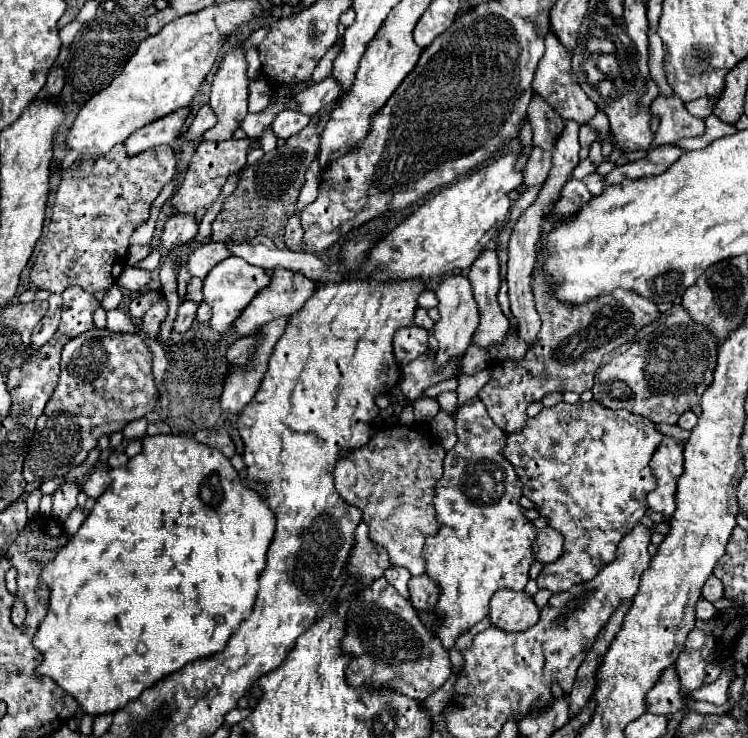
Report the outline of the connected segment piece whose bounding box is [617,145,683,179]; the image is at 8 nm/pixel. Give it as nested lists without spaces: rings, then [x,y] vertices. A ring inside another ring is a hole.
[[[663,145],[663,147],[657,147],[657,149],[649,151],[647,157],[643,157],[639,161],[625,163],[617,169],[625,179],[653,177],[653,175],[659,175],[659,173],[667,171],[681,157],[681,153],[683,153],[683,149],[679,149],[675,145]]]

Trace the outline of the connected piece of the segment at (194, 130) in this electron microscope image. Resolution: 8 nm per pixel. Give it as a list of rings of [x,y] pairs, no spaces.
[[[209,105],[201,107],[201,109],[197,111],[197,115],[195,115],[193,125],[191,125],[183,135],[181,135],[181,137],[183,137],[183,141],[191,143],[191,141],[201,139],[201,135],[203,135],[207,129],[211,129],[211,127],[213,127],[213,123],[217,123],[217,119],[215,119],[215,113],[211,111],[211,107],[209,107]]]

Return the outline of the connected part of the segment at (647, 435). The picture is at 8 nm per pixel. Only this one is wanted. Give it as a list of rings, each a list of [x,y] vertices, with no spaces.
[[[579,401],[575,405],[557,403],[555,407],[541,409],[537,417],[527,419],[523,431],[507,435],[503,457],[515,467],[515,473],[523,483],[523,495],[535,503],[539,515],[547,517],[549,527],[565,537],[563,555],[555,563],[543,565],[543,571],[537,577],[539,589],[549,589],[551,593],[569,591],[573,585],[595,577],[615,559],[623,535],[627,535],[627,531],[631,531],[647,513],[645,497],[655,489],[649,461],[661,439],[663,435],[655,429],[653,421],[641,415],[605,409],[597,401]]]

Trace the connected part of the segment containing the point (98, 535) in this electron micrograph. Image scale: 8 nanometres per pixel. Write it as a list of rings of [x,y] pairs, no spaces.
[[[145,435],[141,443],[141,453],[131,457],[127,465],[109,469],[109,489],[97,499],[95,509],[87,515],[79,531],[69,539],[65,547],[57,551],[53,563],[47,563],[41,573],[41,581],[51,587],[51,599],[47,617],[43,619],[39,631],[33,637],[33,645],[43,653],[43,661],[35,671],[39,675],[51,677],[61,689],[65,689],[79,701],[85,713],[93,715],[123,709],[129,701],[137,699],[147,687],[151,687],[159,679],[171,675],[173,671],[179,671],[195,659],[203,659],[207,655],[215,655],[215,651],[223,651],[225,643],[229,641],[229,635],[237,631],[239,623],[247,619],[247,615],[253,609],[253,601],[259,587],[259,575],[265,567],[265,553],[275,531],[275,513],[267,507],[263,495],[243,485],[239,473],[233,469],[231,461],[221,451],[197,443],[193,437],[185,435]]]

